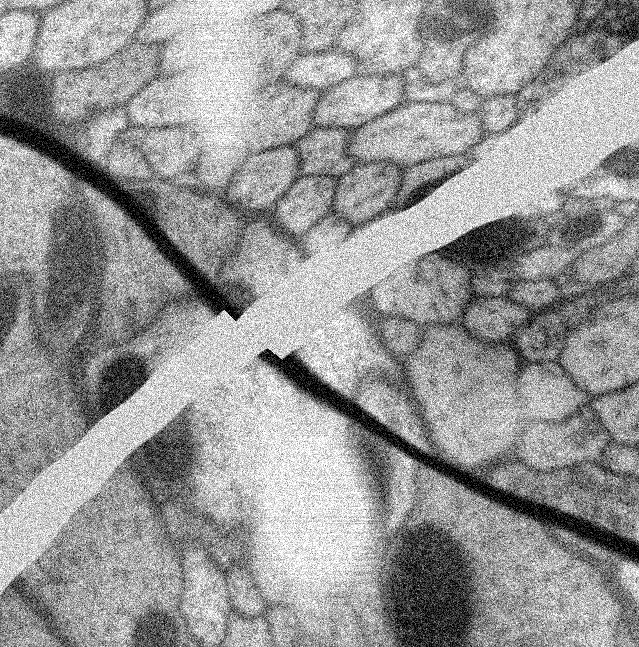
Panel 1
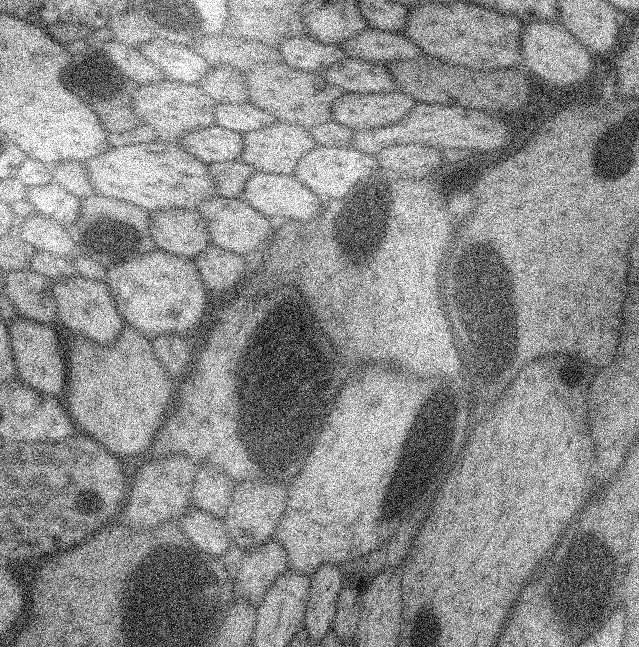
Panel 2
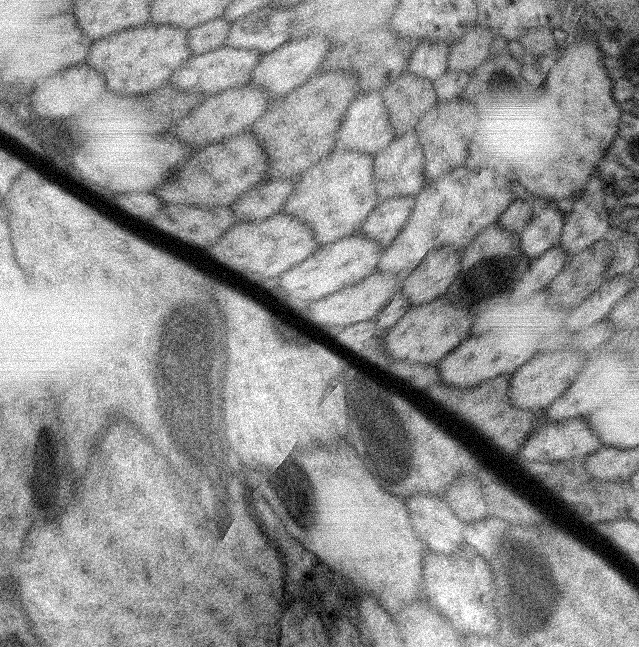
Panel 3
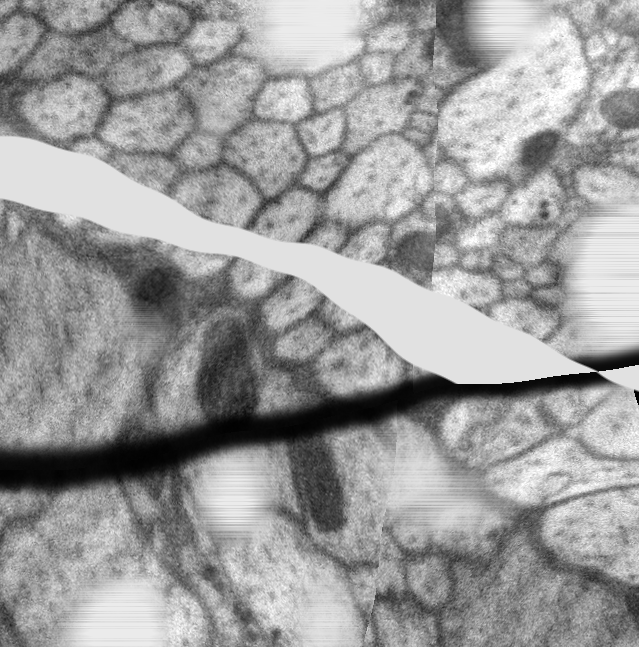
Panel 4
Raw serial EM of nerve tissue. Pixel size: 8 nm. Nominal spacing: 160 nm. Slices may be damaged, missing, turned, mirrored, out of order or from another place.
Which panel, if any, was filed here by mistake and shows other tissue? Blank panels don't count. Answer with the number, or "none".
none

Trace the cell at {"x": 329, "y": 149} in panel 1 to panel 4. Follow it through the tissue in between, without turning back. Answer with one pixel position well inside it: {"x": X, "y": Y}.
{"x": 320, "y": 173}

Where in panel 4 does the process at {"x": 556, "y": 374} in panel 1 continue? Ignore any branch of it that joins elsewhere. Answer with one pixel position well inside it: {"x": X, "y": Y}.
{"x": 519, "y": 323}

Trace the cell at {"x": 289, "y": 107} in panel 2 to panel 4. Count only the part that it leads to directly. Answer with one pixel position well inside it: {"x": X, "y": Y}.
{"x": 215, "y": 99}

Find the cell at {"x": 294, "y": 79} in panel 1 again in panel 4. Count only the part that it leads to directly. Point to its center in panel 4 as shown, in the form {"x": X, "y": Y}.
{"x": 286, "y": 100}

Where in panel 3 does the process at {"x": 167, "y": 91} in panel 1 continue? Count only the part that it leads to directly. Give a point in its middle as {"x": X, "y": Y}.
{"x": 215, "y": 176}

